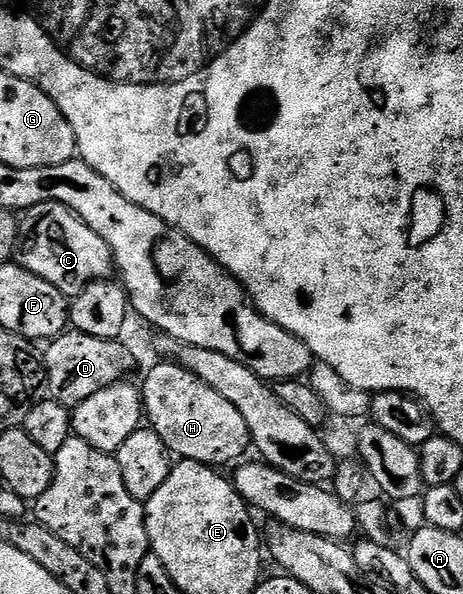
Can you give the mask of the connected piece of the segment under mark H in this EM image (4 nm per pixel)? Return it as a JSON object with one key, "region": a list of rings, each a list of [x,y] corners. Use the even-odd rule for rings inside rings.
{"region":[[[164,362],[168,364],[156,364],[153,366],[152,369],[148,372],[148,377],[145,378],[144,384],[142,383],[142,399],[144,401],[144,416],[146,417],[147,423],[150,425],[150,427],[156,431],[158,434],[158,438],[162,438],[162,442],[166,442],[166,446],[168,447],[168,451],[172,453],[173,457],[179,458],[180,460],[193,460],[194,462],[198,462],[199,464],[210,464],[213,466],[221,466],[220,464],[228,464],[231,462],[231,460],[239,461],[241,458],[239,456],[244,456],[247,454],[247,452],[250,452],[250,445],[252,443],[252,439],[250,438],[250,430],[246,426],[246,421],[243,420],[242,414],[238,414],[238,406],[233,406],[231,402],[226,402],[226,398],[222,398],[222,394],[218,394],[218,390],[210,390],[210,386],[206,386],[206,382],[202,382],[200,379],[195,376],[190,370],[186,370],[181,366],[179,362]]]}

